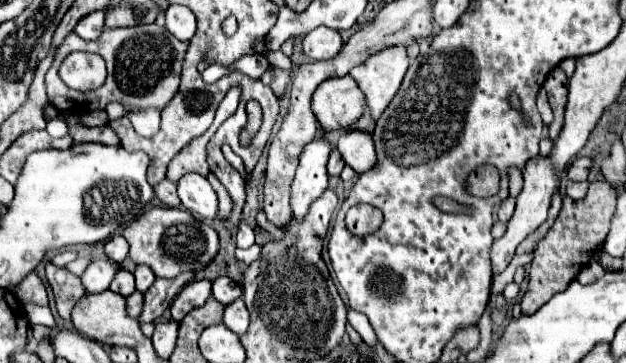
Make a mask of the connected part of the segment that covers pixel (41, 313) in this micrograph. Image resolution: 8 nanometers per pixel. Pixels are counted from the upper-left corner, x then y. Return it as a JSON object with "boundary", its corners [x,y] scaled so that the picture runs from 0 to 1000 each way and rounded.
{"boundary":[[[42,837],[42,865],[45,865],[45,887],[48,893],[70,893],[83,909],[89,909],[89,882],[80,860],[77,843],[61,843],[61,837]]]}

